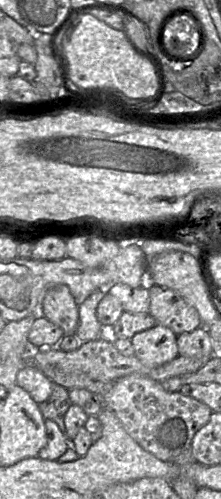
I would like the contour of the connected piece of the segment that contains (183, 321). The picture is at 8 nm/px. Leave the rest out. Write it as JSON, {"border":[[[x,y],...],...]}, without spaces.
{"border":[[[147,283],[150,294],[149,313],[157,324],[166,326],[177,335],[202,326],[198,311],[176,291]]]}

